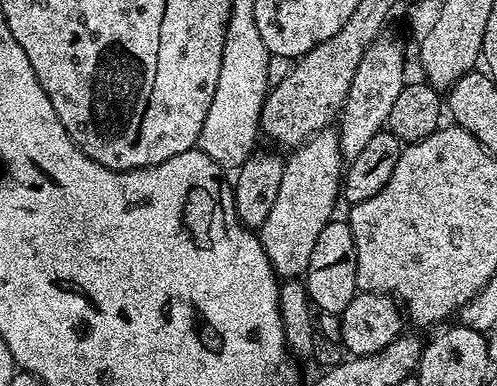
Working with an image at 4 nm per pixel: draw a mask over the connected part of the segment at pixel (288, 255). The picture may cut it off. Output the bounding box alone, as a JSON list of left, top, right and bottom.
[258,127,341,278]

